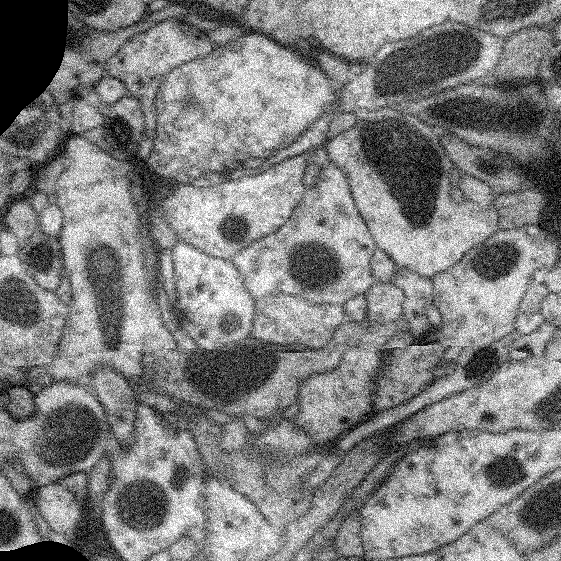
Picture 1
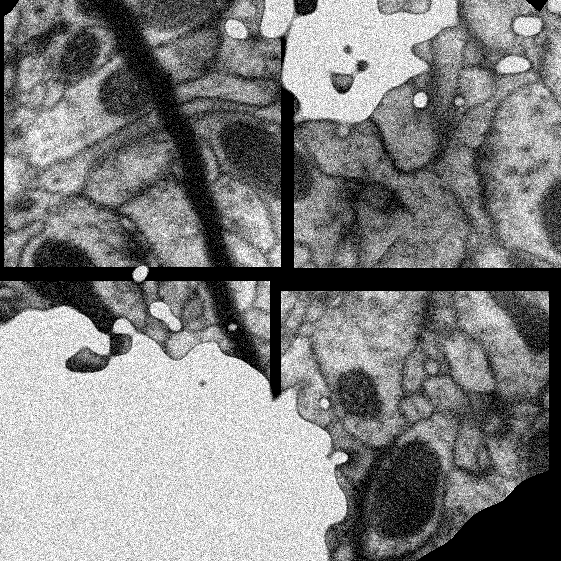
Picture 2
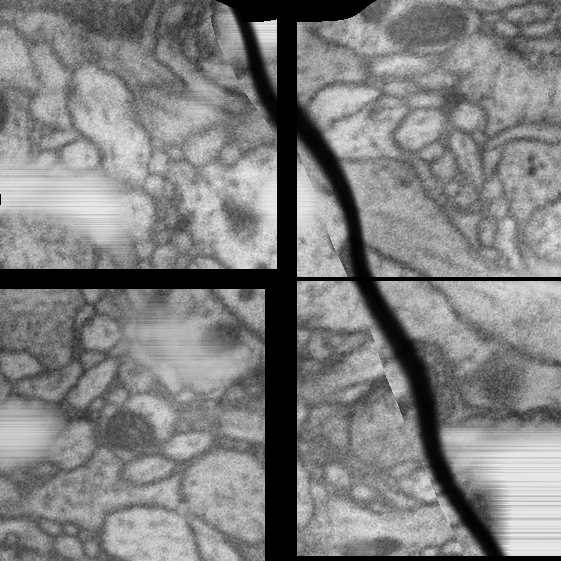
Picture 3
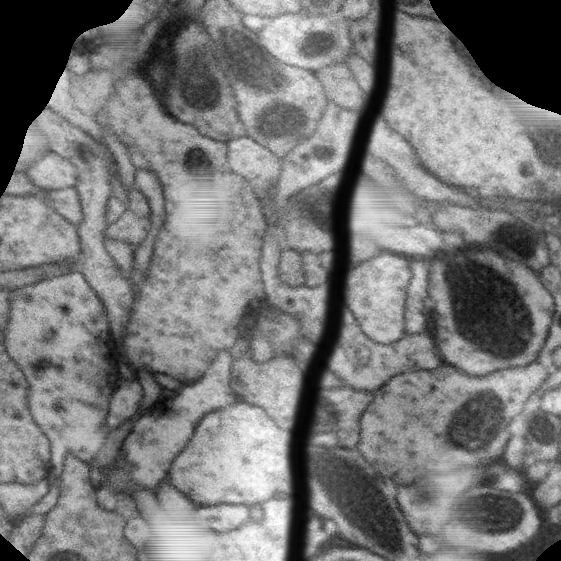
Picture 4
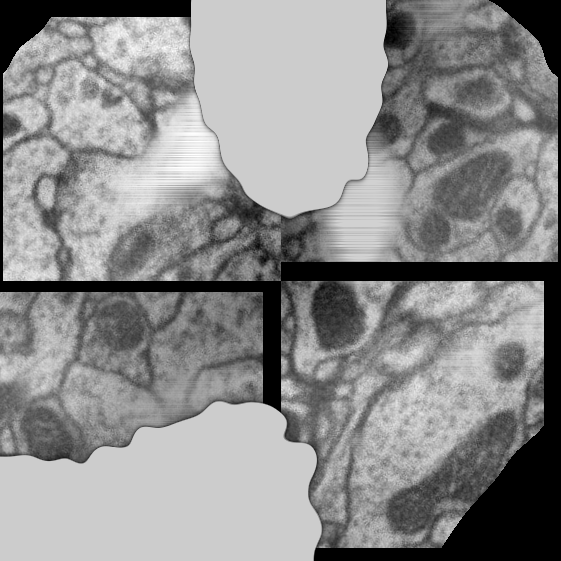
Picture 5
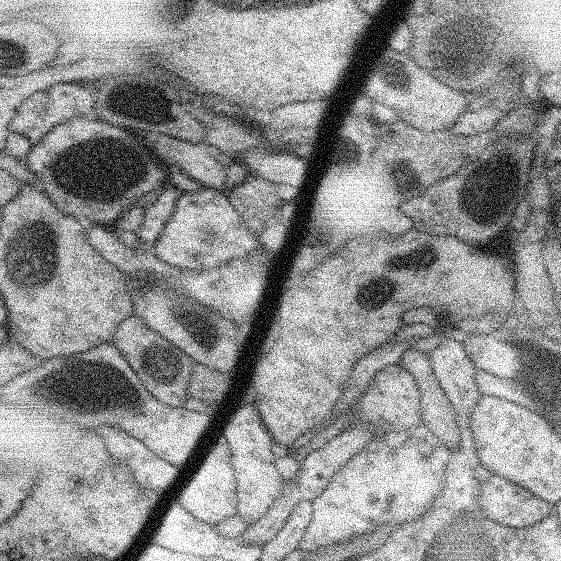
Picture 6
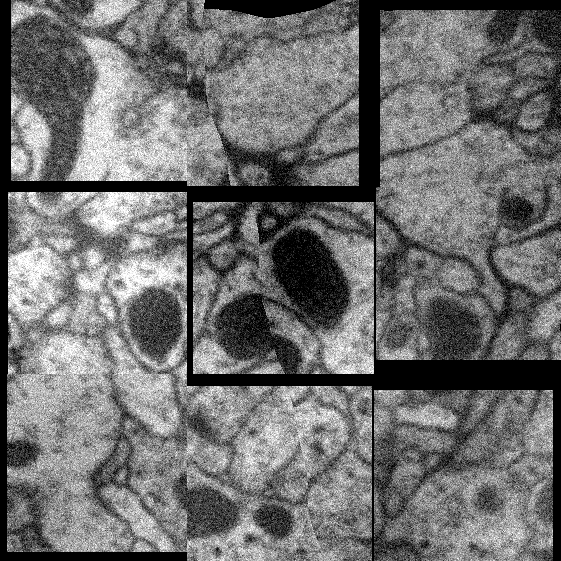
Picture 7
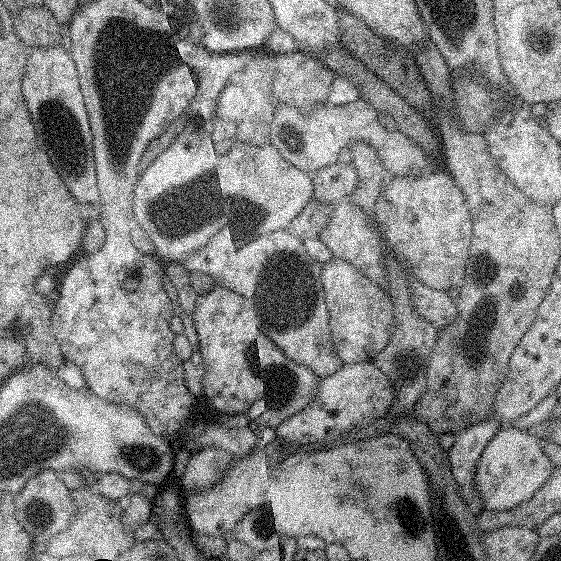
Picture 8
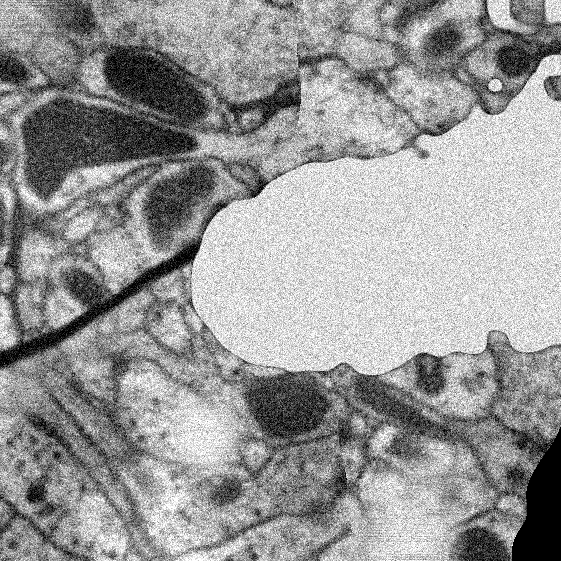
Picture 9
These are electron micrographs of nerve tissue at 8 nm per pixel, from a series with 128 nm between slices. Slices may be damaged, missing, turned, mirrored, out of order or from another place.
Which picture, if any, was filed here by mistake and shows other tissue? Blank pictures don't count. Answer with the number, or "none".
3

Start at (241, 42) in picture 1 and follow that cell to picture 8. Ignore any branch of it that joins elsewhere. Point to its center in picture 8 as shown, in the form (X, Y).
(140, 69)

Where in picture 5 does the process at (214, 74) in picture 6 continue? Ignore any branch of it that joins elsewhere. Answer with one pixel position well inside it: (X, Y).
(438, 442)

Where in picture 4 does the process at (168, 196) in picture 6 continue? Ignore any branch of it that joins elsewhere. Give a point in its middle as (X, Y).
(416, 321)

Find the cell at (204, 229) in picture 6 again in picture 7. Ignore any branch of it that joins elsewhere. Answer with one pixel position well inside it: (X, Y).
(162, 296)

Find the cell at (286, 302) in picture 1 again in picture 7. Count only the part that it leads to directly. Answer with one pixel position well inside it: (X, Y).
(217, 409)

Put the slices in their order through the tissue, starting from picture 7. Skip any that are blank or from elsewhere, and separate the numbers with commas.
7, 8, 9, 1, 2, 5, 4, 6

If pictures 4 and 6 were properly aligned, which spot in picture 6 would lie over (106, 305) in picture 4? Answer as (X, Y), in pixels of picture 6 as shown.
(387, 428)

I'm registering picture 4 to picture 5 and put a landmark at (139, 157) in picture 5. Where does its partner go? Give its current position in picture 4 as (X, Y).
(185, 420)

